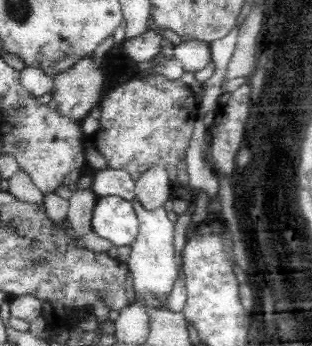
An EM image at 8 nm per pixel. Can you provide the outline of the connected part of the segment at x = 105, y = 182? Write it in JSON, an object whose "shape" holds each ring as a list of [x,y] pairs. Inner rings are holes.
{"shape":[[[105,169],[99,170],[97,176],[93,177],[91,190],[98,197],[117,195],[125,200],[133,200],[134,186],[133,178],[123,170]]]}

